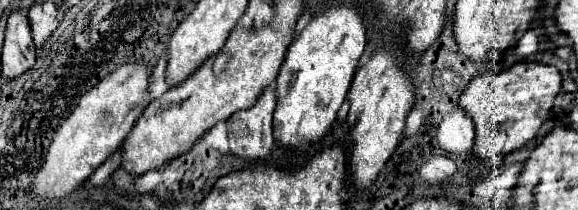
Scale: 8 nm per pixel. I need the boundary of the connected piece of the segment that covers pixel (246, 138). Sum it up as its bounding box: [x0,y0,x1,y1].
[228,85,276,161]

